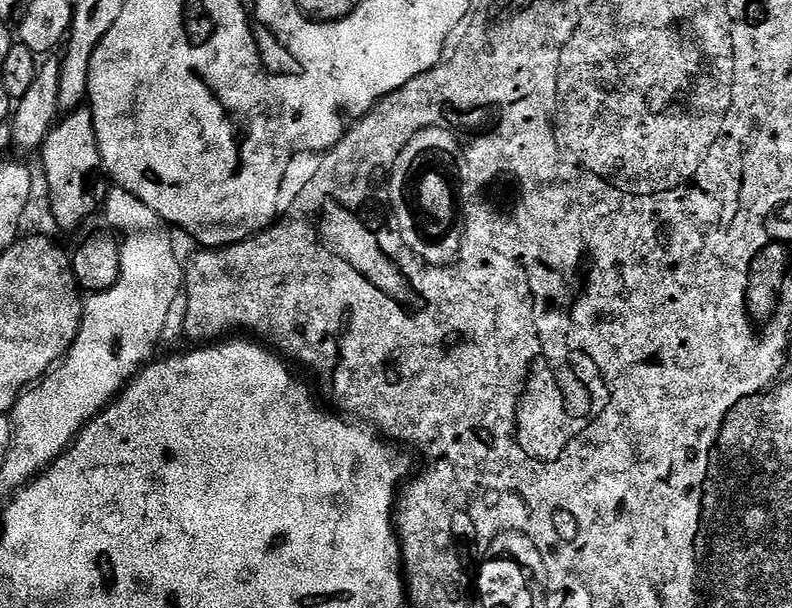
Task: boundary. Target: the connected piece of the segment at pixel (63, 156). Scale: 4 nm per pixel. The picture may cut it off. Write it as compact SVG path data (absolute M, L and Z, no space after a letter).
M91 107L75 108L61 115L44 140L42 155L44 180L48 183L46 197L52 207L57 229L61 233L72 232L79 224L86 223L95 212L97 215L103 209L110 191Z

